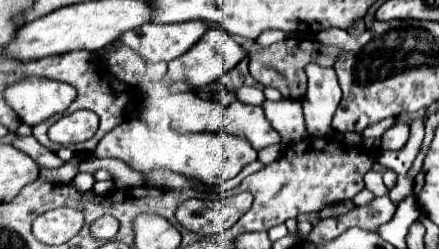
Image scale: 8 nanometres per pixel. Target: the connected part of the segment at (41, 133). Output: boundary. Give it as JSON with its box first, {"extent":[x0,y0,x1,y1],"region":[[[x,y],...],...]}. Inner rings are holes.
{"extent":[32,114,58,152],"region":[[[57,114],[54,115],[54,118],[50,118],[48,122],[44,122],[44,124],[38,124],[38,126],[34,126],[32,128],[32,136],[42,144],[42,146],[46,146],[46,148],[50,148],[52,152],[56,152],[56,142],[52,142],[52,140],[48,140],[48,128],[54,124],[58,120]]]}

